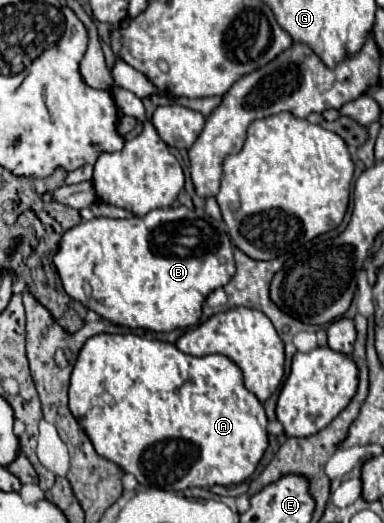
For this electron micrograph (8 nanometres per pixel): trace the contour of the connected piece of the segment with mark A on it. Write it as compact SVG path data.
M96 334L86 340L86 344L82 346L78 360L74 364L72 376L70 376L70 412L74 414L74 418L78 418L80 426L86 430L96 452L102 458L118 464L124 472L134 474L136 480L146 488L178 492L178 490L186 490L192 486L212 488L214 484L222 484L222 486L242 484L244 480L248 480L254 474L264 450L268 448L268 430L266 430L268 418L262 408L262 402L250 390L246 390L244 380L242 380L242 370L234 362L230 362L230 358L226 358L222 354L210 354L210 356L196 358L196 356L180 352L170 342L146 340L136 334L124 334L124 336L122 334Z

